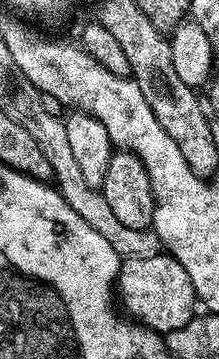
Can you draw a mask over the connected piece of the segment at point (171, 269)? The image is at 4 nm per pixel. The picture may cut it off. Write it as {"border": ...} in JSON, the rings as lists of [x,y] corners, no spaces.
{"border":[[[159,252],[151,257],[130,257],[122,261],[118,270],[116,292],[126,311],[141,325],[161,334],[175,331],[188,324],[196,315],[197,294],[184,266],[170,255]]]}

